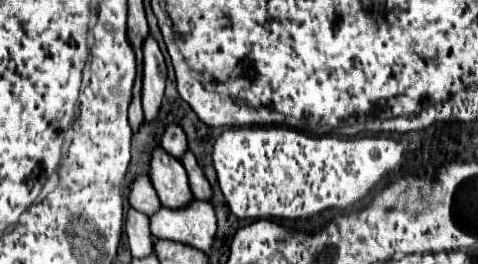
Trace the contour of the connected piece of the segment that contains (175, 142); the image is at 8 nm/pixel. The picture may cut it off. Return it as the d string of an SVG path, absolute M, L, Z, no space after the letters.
M175 124L167 126L167 130L165 130L165 134L163 134L163 140L161 140L161 146L163 146L163 150L165 150L167 154L171 154L173 158L181 160L181 158L183 158L183 152L187 152L185 132L183 132L179 126L175 126Z

